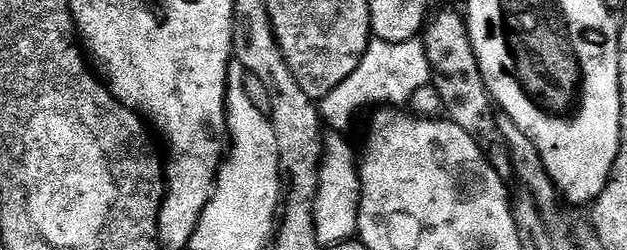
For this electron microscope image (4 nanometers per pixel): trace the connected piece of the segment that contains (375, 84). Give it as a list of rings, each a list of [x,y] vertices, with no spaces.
[[[416,37],[400,43],[372,38],[361,57],[361,65],[357,65],[357,69],[353,69],[353,73],[349,73],[349,77],[345,77],[345,81],[333,89],[333,93],[318,100],[317,106],[324,124],[343,133],[348,130],[346,127],[358,111],[366,107],[379,109],[384,105],[407,105],[417,89],[430,84],[430,81],[431,66],[422,38]]]

